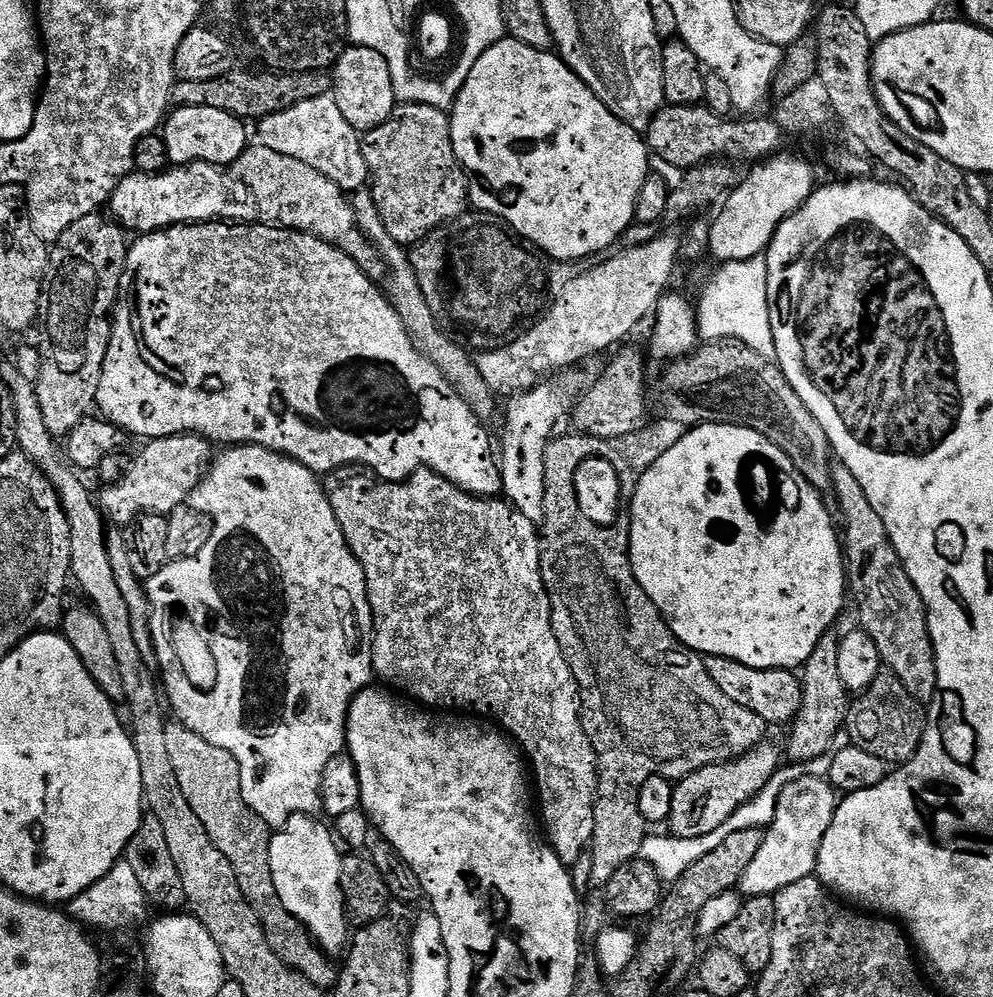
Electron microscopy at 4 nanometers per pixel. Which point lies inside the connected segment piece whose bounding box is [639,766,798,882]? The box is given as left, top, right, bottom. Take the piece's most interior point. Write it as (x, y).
(670, 856)

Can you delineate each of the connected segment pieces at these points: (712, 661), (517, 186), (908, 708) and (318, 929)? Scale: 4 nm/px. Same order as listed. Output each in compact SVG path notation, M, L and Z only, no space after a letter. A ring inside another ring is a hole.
M704 656L704 665L710 679L717 684L718 690L722 690L722 694L726 694L726 698L738 702L738 706L754 710L754 714L758 714L758 718L762 718L765 725L791 725L800 712L802 686L795 671L786 668L751 668L742 662L734 662L721 656Z
M511 38L499 40L494 46L490 46L474 62L474 70L470 70L470 78L462 86L462 90L456 96L456 103L450 109L452 122L452 141L454 142L454 154L458 162L468 173L468 198L473 209L495 218L497 221L508 225L515 235L523 240L528 240L534 246L538 246L548 256L555 260L587 260L595 257L595 252L607 253L612 243L633 227L636 218L636 203L638 202L638 190L646 182L650 174L650 153L641 133L635 132L629 124L624 124L615 114L603 104L598 97L564 65L563 60L555 51L543 52L534 46L526 46L526 42L518 42Z
M881 670L865 692L849 703L846 736L852 739L849 740L851 747L866 750L866 754L874 754L874 758L882 758L886 765L899 766L918 750L924 737L925 719L921 701L913 698L893 672Z
M312 814L291 816L281 828L273 831L270 874L274 874L274 890L278 890L282 906L286 906L286 910L290 910L290 914L294 914L294 918L304 924L325 953L343 953L350 944L350 917L344 906L340 885L342 852L333 829L329 825L327 828L323 819L320 821L316 818Z

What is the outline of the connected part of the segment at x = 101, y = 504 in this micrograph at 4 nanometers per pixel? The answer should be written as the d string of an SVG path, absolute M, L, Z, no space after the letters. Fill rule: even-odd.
M163 436L143 446L136 460L134 456L128 464L124 477L99 493L98 507L113 525L127 526L141 514L167 516L178 506L188 504L188 495L204 481L214 459L213 445L202 436Z

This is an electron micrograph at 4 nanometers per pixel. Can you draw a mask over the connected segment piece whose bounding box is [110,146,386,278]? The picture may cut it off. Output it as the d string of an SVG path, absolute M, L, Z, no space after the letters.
M249 146L234 162L219 164L186 164L172 166L158 174L133 171L112 191L110 201L111 219L132 234L161 232L164 228L175 228L177 224L207 224L209 222L231 222L233 224L265 224L271 228L289 228L291 232L305 232L341 248L347 256L373 278L383 277L386 265L376 247L368 241L364 231L356 223L352 201L326 174L298 162L298 158L286 158L269 148Z

